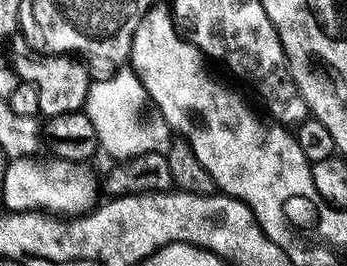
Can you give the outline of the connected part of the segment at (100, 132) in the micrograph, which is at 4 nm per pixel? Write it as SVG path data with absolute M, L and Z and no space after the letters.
M123 66L112 71L115 73L108 80L96 79L87 91L85 111L90 131L115 162L132 160L141 154L166 153L173 138L173 131L161 110L149 103L148 85L144 81L142 84L138 74L129 69Z

